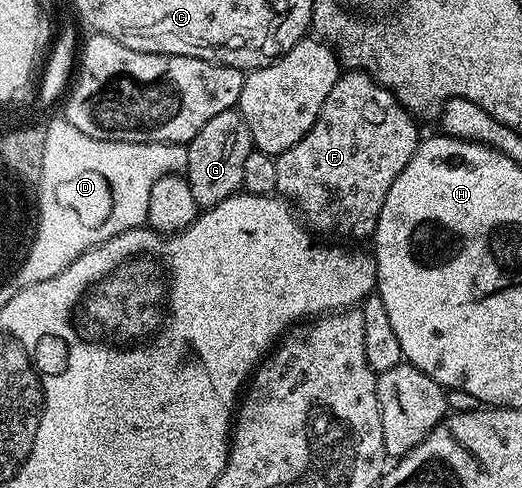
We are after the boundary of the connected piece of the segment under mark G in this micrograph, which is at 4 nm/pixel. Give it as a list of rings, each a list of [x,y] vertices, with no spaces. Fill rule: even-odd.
[[[235,109],[216,114],[209,122],[200,126],[200,134],[186,145],[186,181],[190,184],[192,198],[196,198],[199,209],[215,208],[224,198],[234,195],[242,188],[244,162],[248,154],[255,151],[252,134],[241,113]]]

